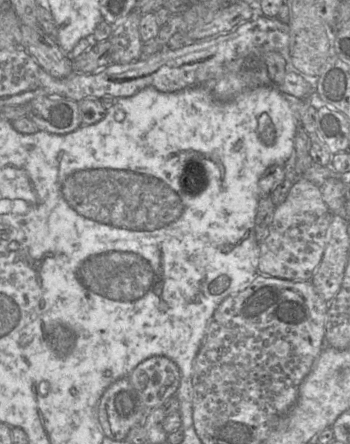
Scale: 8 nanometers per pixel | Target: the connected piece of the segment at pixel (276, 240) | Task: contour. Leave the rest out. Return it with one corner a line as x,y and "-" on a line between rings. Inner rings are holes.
296,179
285,201
275,207
268,234
259,245
258,273
286,280
311,281
323,256
332,215
320,187
307,179

